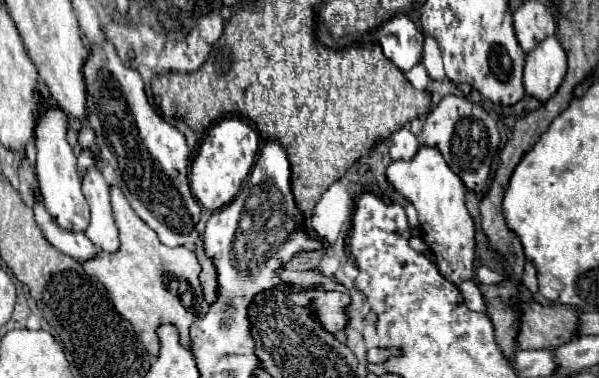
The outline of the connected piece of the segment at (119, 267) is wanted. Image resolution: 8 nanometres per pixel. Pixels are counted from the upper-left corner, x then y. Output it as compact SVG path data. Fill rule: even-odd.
M111 188L111 204L115 222L119 226L121 248L115 254L99 252L95 260L83 262L85 272L105 286L105 290L111 294L115 310L131 322L133 330L153 358L159 356L161 344L157 328L163 324L173 324L179 330L183 348L191 350L189 326L209 312L199 280L201 266L197 256L187 248L169 248L161 244L157 234L133 212L119 188Z

